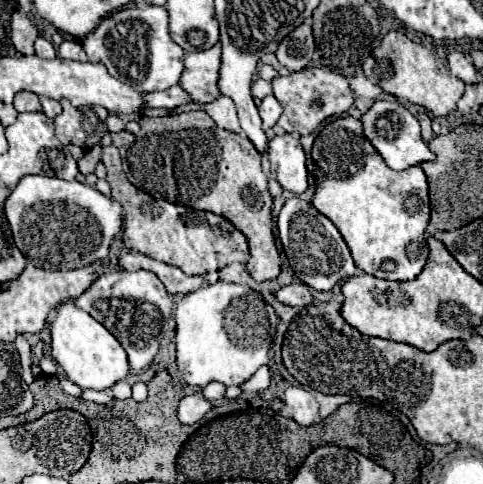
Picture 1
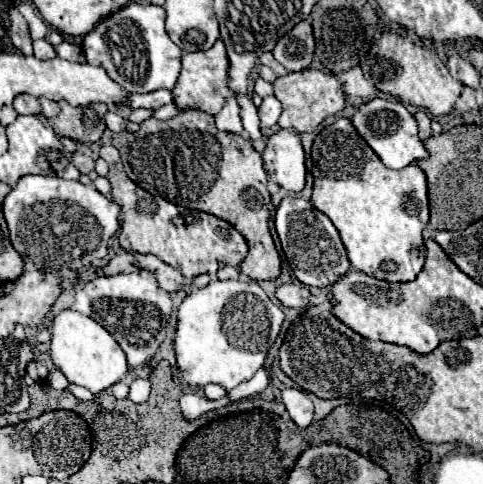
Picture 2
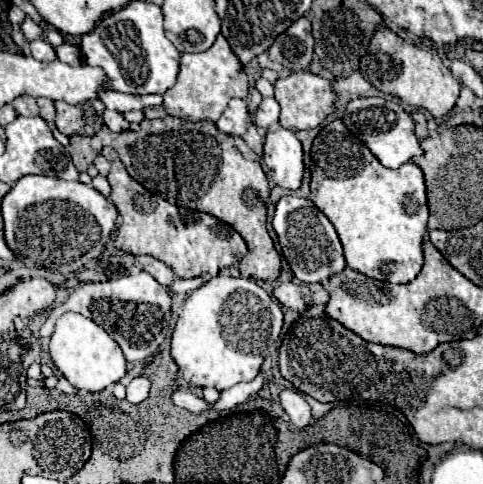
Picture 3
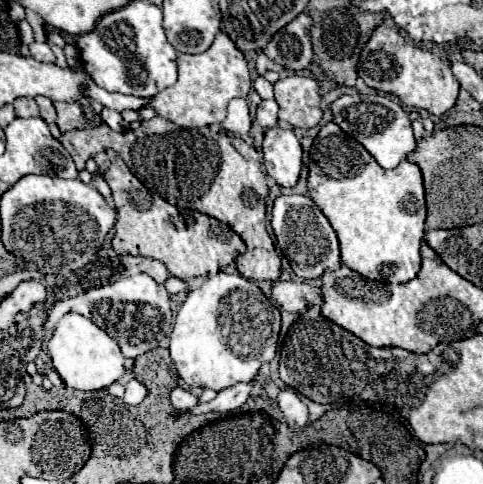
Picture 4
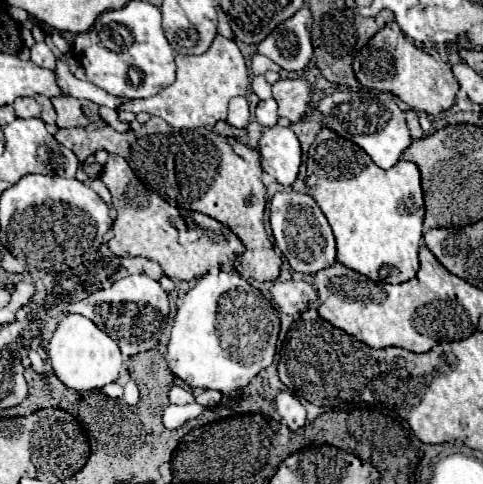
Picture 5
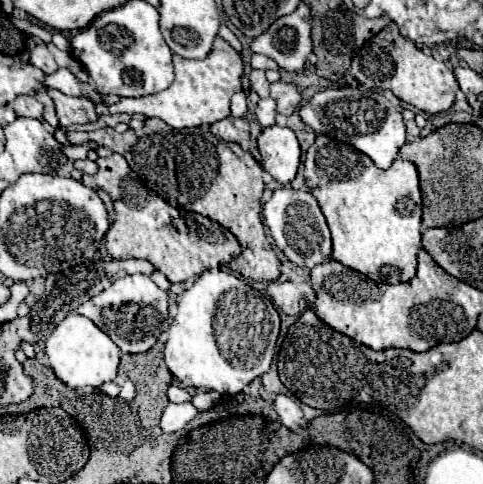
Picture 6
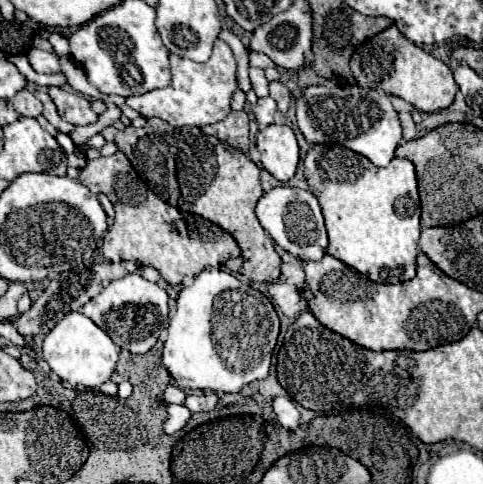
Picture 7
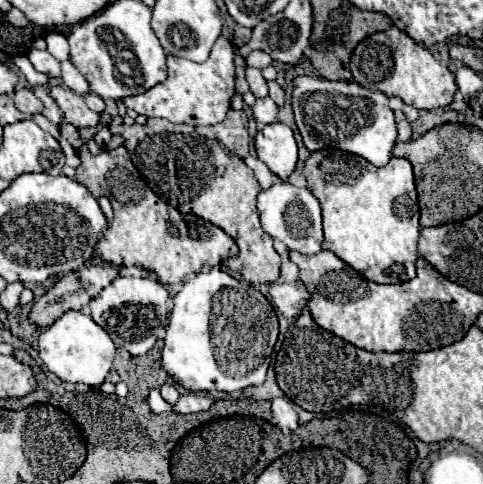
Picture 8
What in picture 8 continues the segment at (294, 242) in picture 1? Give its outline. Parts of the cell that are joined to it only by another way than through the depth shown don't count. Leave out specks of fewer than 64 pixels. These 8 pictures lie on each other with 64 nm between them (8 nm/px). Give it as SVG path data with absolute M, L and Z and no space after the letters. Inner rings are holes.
M278 182L272 188L262 190L258 194L258 212L264 232L284 242L288 250L296 250L306 256L314 256L316 252L322 250L324 230L322 230L320 202L308 188L296 188L288 182Z

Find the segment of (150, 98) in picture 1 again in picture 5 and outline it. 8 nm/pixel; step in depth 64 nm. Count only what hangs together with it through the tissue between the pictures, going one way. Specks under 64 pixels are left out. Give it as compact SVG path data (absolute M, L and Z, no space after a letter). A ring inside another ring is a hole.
M46 35L45 42L52 48L55 56L58 56L58 64L56 64L55 72L56 76L58 76L58 86L64 92L68 92L74 98L86 98L86 100L96 102L98 106L108 106L108 108L118 108L120 104L128 102L126 98L112 96L108 92L104 92L102 88L96 88L96 84L92 84L92 82L82 82L82 80L74 78L70 74L70 70L68 70L68 62L64 60L64 54L53 44L49 35Z

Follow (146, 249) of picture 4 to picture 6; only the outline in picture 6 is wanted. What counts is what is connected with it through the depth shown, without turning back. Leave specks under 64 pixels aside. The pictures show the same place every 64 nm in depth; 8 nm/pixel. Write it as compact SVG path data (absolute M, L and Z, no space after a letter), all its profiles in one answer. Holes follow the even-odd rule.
M112 154L98 158L96 164L98 174L84 176L82 182L90 188L102 188L112 196L116 218L106 232L106 248L112 258L142 258L156 264L156 270L170 282L186 282L188 278L200 276L204 270L228 264L242 252L236 236L206 216L194 214L194 222L188 226L178 208L140 184L140 178L130 170L124 156Z

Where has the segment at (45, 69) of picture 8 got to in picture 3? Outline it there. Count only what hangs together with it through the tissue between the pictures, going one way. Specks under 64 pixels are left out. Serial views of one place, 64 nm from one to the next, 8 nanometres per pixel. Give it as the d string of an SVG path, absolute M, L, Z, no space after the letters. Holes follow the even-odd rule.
M44 38L30 42L30 48L32 48L32 56L34 56L36 60L56 60L54 48L52 48Z

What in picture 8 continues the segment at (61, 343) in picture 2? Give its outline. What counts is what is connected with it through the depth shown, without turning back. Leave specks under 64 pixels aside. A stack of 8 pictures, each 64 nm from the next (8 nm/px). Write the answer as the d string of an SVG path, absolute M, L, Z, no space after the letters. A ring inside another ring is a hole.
M70 310L62 318L58 318L50 328L42 330L38 338L38 354L46 368L54 372L62 382L82 382L86 386L100 386L112 370L116 346L106 334L106 330L100 328L90 316L78 310Z

